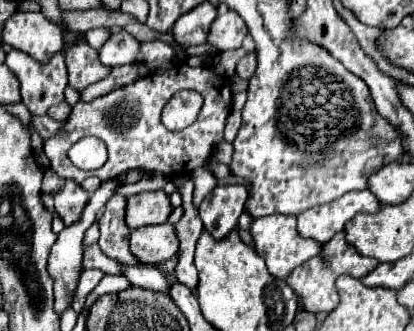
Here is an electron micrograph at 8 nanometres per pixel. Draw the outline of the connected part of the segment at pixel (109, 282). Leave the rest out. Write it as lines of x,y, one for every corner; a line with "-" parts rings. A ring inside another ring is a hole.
105,276
105,278
99,282
99,288
95,288
95,290
89,294
83,314
87,314
87,308
95,302
95,298
97,298
97,296
107,294
107,292
121,292
121,290
125,290
127,286
129,286
129,282
127,282
127,278
125,278
125,276

